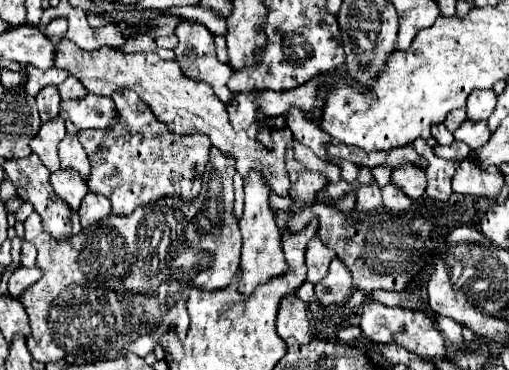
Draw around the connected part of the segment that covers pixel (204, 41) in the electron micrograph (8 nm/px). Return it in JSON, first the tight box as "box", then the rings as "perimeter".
{"box":[174,19,234,103],"perimeter":[[[180,19],[180,23],[176,25],[174,33],[176,33],[176,37],[178,37],[178,45],[176,45],[176,49],[174,49],[176,61],[178,61],[180,69],[184,69],[186,77],[200,79],[200,81],[208,83],[208,85],[214,89],[214,93],[216,93],[216,97],[218,97],[220,101],[232,103],[232,97],[234,97],[234,95],[232,95],[232,93],[228,91],[228,87],[226,87],[226,83],[228,83],[230,75],[232,75],[232,67],[218,61],[216,51],[214,51],[214,35],[212,35],[202,23],[198,23],[198,21],[188,21],[188,19]]]}

